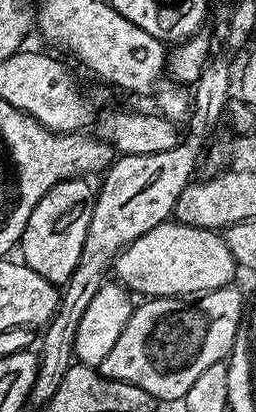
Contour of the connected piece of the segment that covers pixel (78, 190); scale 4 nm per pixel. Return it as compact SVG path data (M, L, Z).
M86 177L65 178L41 196L37 208L25 224L21 239L21 261L23 265L33 268L50 282L64 284L73 276L82 256L86 233L89 230L91 210L94 208L96 191Z

